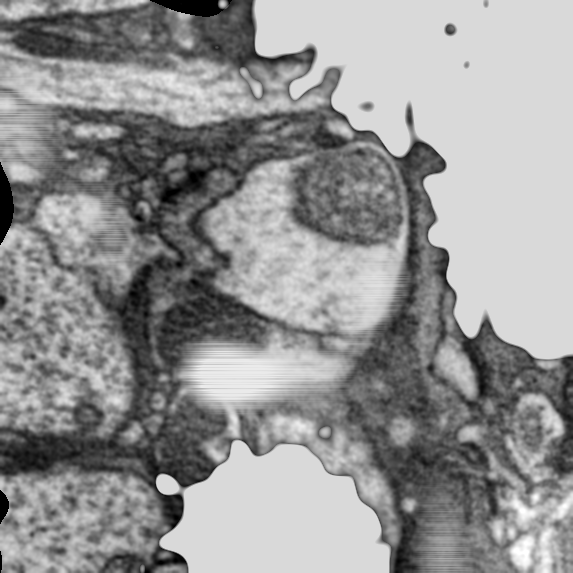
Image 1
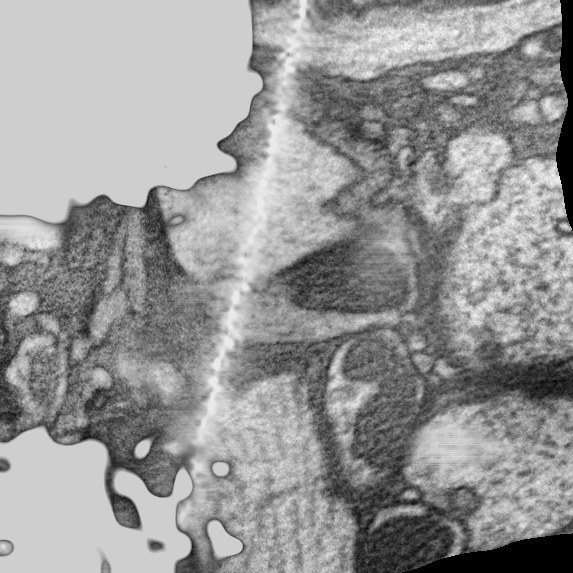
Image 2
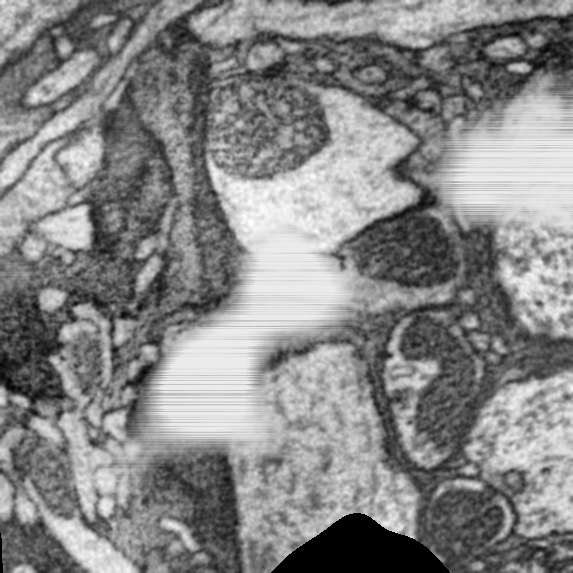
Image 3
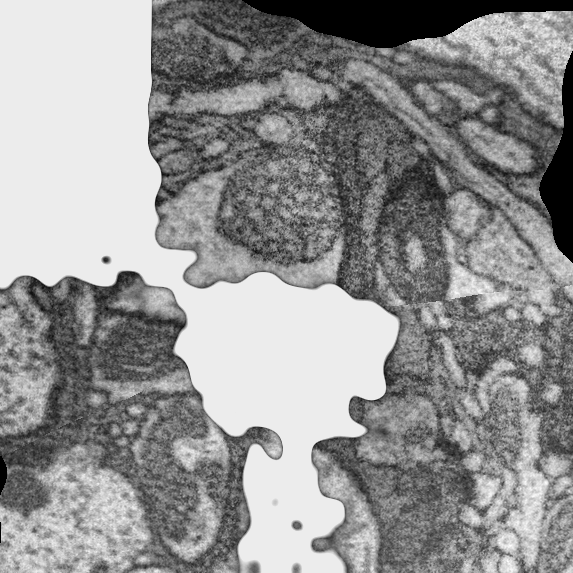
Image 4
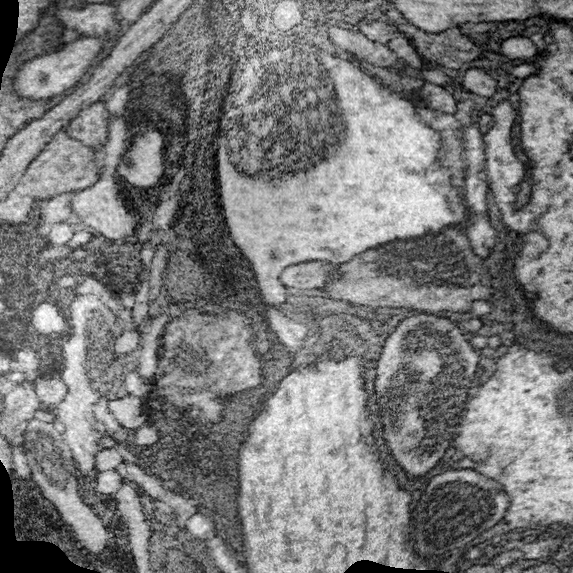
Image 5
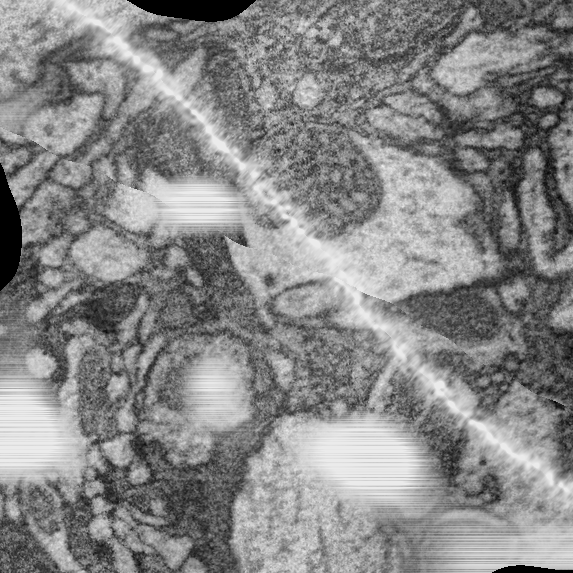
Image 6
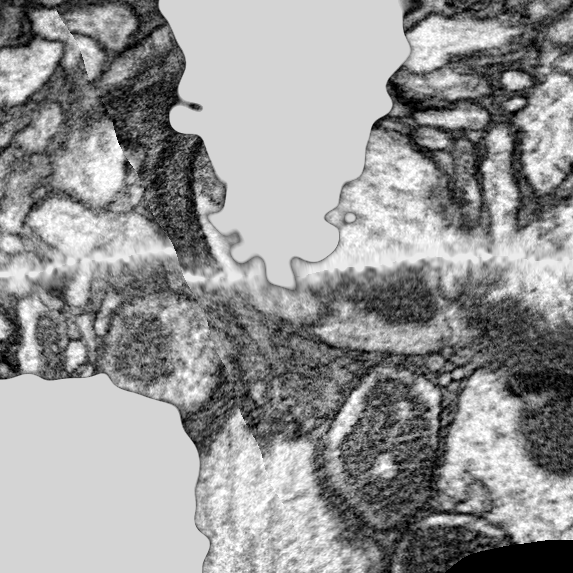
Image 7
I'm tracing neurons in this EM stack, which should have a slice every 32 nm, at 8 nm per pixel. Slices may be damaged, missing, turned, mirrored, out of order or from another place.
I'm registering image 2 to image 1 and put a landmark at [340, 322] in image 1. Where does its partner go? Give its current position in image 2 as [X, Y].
[215, 261]

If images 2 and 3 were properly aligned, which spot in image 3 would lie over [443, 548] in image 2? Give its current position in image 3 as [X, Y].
[492, 526]

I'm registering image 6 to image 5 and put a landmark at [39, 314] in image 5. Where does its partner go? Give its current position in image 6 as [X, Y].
[34, 360]

